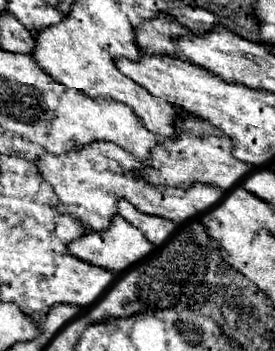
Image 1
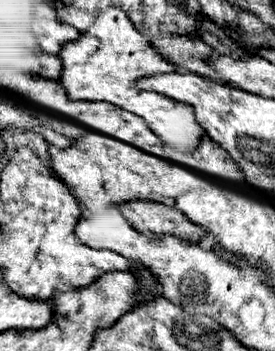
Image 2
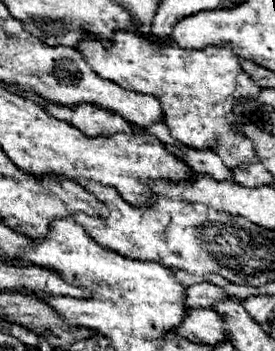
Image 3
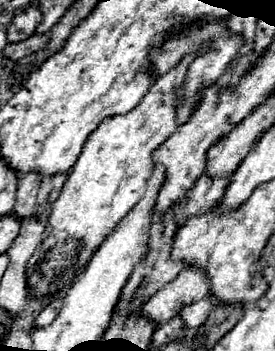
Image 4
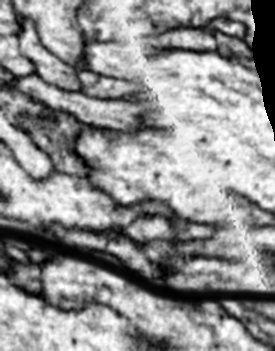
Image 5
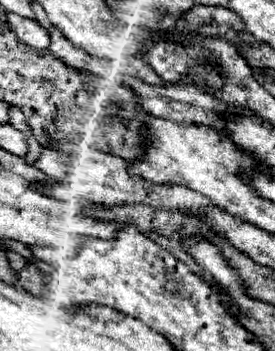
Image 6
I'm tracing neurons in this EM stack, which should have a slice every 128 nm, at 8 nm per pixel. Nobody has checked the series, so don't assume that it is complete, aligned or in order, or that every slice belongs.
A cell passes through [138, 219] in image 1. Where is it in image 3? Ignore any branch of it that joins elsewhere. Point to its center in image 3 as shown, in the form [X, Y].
[93, 120]

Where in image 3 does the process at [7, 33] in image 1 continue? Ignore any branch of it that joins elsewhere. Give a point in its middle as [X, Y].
[204, 294]

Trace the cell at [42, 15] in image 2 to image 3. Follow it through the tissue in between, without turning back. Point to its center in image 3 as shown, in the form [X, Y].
[204, 325]

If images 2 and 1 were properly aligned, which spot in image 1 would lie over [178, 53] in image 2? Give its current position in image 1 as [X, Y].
[180, 51]

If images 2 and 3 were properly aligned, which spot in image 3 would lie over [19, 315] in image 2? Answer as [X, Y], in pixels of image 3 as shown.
[229, 30]

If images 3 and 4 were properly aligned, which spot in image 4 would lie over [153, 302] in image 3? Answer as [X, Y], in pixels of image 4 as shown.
[22, 172]

